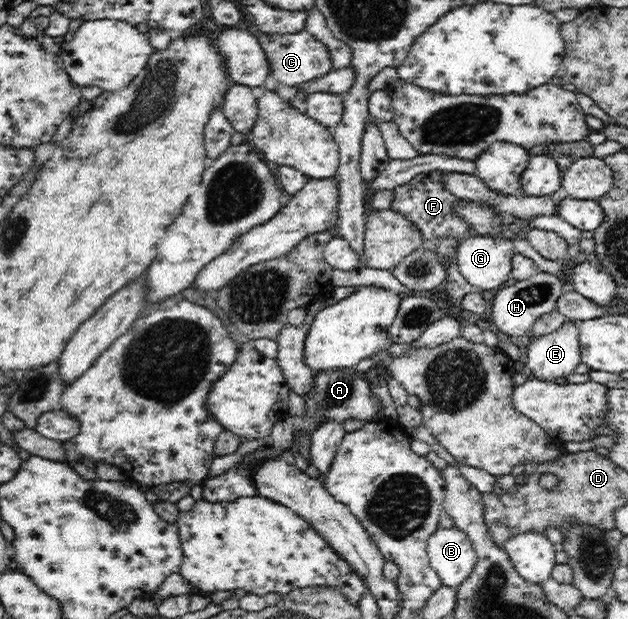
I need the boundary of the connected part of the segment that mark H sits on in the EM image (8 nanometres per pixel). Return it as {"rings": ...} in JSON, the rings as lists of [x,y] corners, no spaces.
{"rings":[[[544,271],[534,273],[527,279],[517,281],[514,285],[501,287],[492,301],[492,311],[488,326],[510,336],[522,337],[534,326],[536,319],[556,308],[558,298],[567,286],[558,275]]]}

